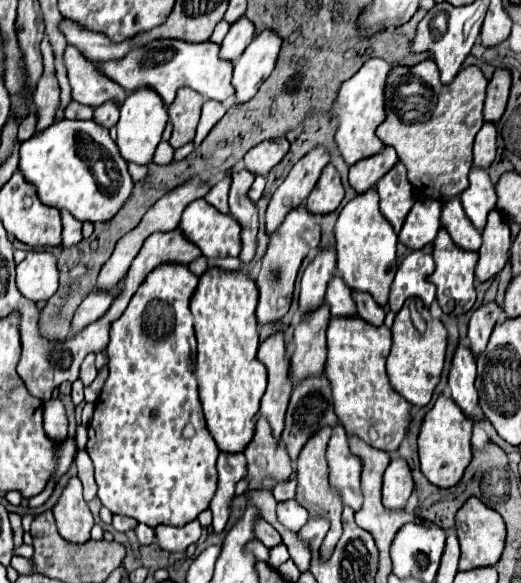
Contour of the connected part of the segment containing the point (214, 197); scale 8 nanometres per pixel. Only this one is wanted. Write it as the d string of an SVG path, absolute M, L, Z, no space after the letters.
M226 176L222 182L218 182L208 192L208 198L206 198L206 202L210 206L214 206L220 214L228 214L228 186L230 186L230 182L228 182L228 176Z

